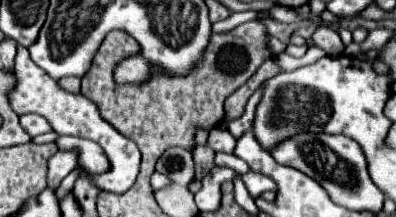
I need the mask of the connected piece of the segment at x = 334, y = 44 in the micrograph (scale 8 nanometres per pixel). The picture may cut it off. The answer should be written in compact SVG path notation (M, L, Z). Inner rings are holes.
M321 26L317 28L313 36L311 36L313 44L319 46L330 56L340 56L344 53L345 46L343 45L340 36L332 28Z

